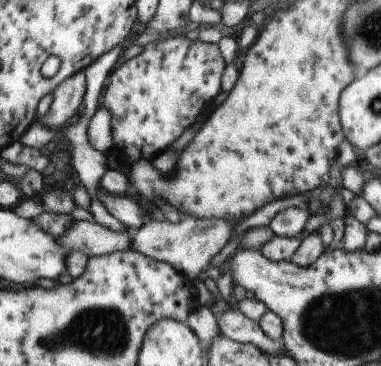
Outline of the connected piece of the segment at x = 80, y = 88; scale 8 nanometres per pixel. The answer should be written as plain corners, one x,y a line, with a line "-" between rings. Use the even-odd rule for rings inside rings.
79,71
74,77
63,81
52,92
52,103
39,121
57,130
59,134
69,124
69,120
79,112
81,104
84,104
87,89
85,71

